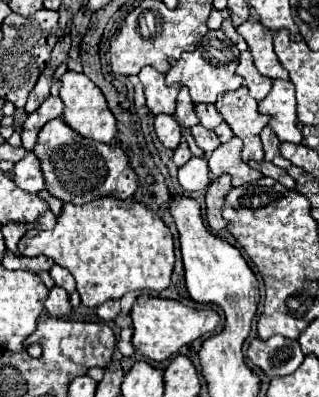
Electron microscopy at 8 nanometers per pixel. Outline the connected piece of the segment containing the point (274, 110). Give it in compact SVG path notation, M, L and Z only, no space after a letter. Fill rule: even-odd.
M273 80L273 88L265 100L259 102L259 112L271 116L269 126L281 142L299 144L303 140L295 116L295 90L291 80Z

